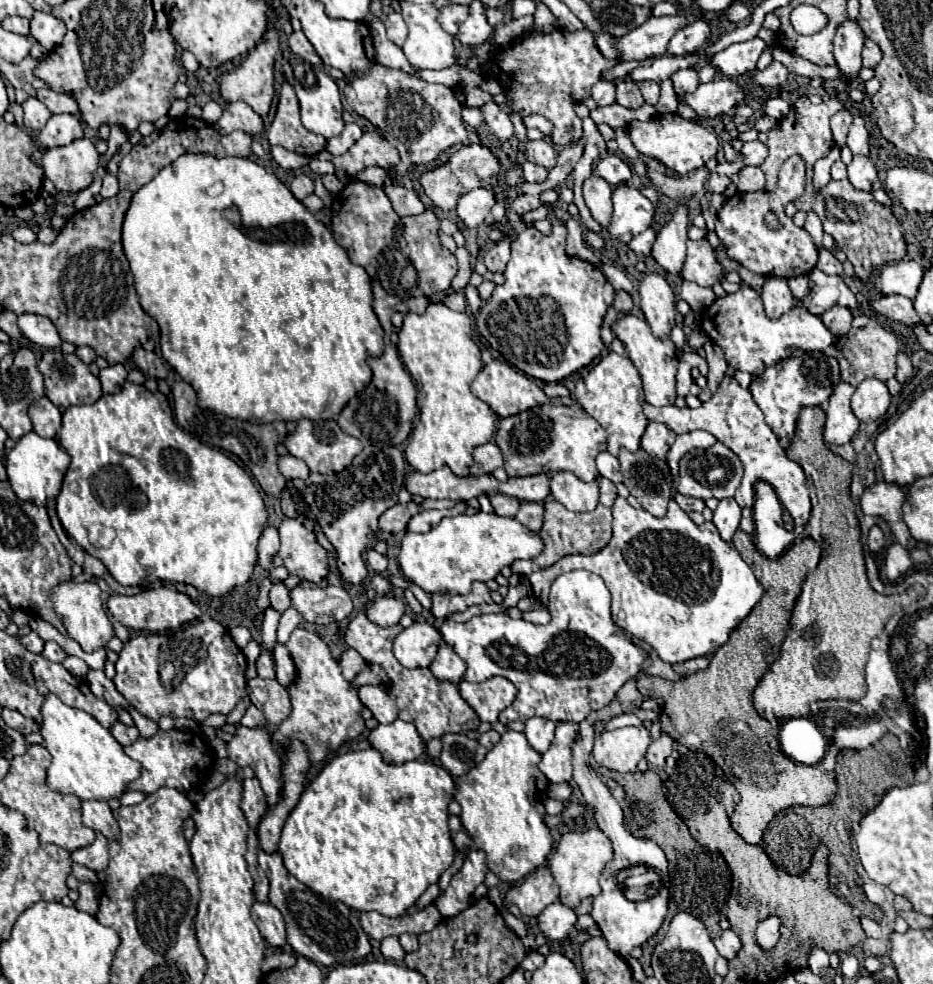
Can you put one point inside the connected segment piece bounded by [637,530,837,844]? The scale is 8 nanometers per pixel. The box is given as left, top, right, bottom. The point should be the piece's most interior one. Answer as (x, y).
(711, 711)

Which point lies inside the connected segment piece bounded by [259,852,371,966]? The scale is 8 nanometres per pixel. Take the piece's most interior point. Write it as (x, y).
(326, 931)

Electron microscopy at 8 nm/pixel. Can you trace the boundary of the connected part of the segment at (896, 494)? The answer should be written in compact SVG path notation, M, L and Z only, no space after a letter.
M877 482L875 486L867 488L861 496L863 512L871 514L871 516L881 516L893 530L897 542L903 548L907 548L909 530L907 530L905 522L901 520L903 502L905 502L903 490L895 484L887 484L887 482Z

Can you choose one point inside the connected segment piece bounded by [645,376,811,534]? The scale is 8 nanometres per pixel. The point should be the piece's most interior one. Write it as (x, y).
(732, 416)

